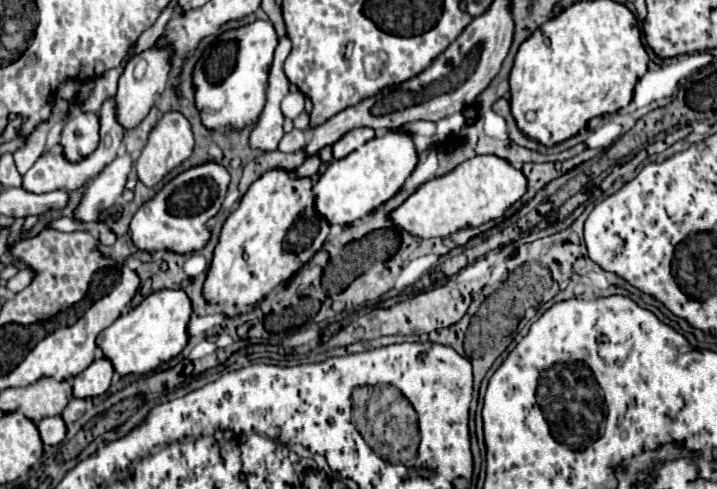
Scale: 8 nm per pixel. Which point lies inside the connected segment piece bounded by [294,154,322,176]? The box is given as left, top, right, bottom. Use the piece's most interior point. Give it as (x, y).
(310, 167)

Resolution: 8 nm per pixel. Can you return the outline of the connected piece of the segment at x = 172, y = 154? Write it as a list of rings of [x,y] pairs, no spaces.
[[[170,110],[170,112],[162,114],[162,118],[158,120],[158,124],[152,128],[152,132],[148,136],[148,142],[146,142],[140,158],[136,160],[138,178],[146,186],[154,186],[160,178],[164,178],[172,168],[180,166],[192,154],[192,146],[194,146],[194,138],[192,138],[190,122],[186,120],[186,116],[182,112],[176,112],[176,110]]]

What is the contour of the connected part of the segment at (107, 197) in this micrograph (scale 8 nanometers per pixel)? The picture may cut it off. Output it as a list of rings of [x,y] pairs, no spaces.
[[[118,156],[112,164],[108,164],[98,176],[94,176],[74,210],[74,220],[80,224],[98,220],[102,210],[112,208],[116,198],[120,198],[126,178],[132,170],[132,162],[128,156]]]

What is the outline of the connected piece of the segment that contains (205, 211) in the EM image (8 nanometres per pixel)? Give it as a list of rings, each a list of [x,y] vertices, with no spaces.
[[[204,162],[180,172],[134,214],[130,222],[130,236],[134,246],[144,252],[170,250],[176,254],[192,254],[202,250],[210,240],[208,220],[220,212],[228,184],[230,172],[218,162]]]

